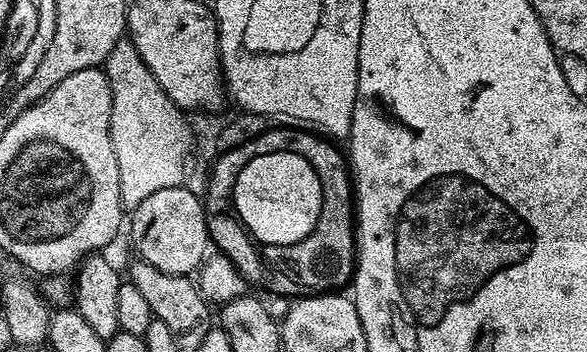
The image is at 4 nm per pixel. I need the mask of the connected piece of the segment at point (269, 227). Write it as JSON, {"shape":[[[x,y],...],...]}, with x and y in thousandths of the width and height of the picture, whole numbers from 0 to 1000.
{"shape":[[[475,435],[475,446],[441,446],[441,457],[424,457],[411,474],[411,497],[404,497],[407,523],[407,568],[400,574],[402,597],[419,642],[434,651],[448,685],[508,685],[540,636],[537,605],[543,605],[543,526],[537,517],[537,491],[509,457],[509,446],[487,446]]]}

